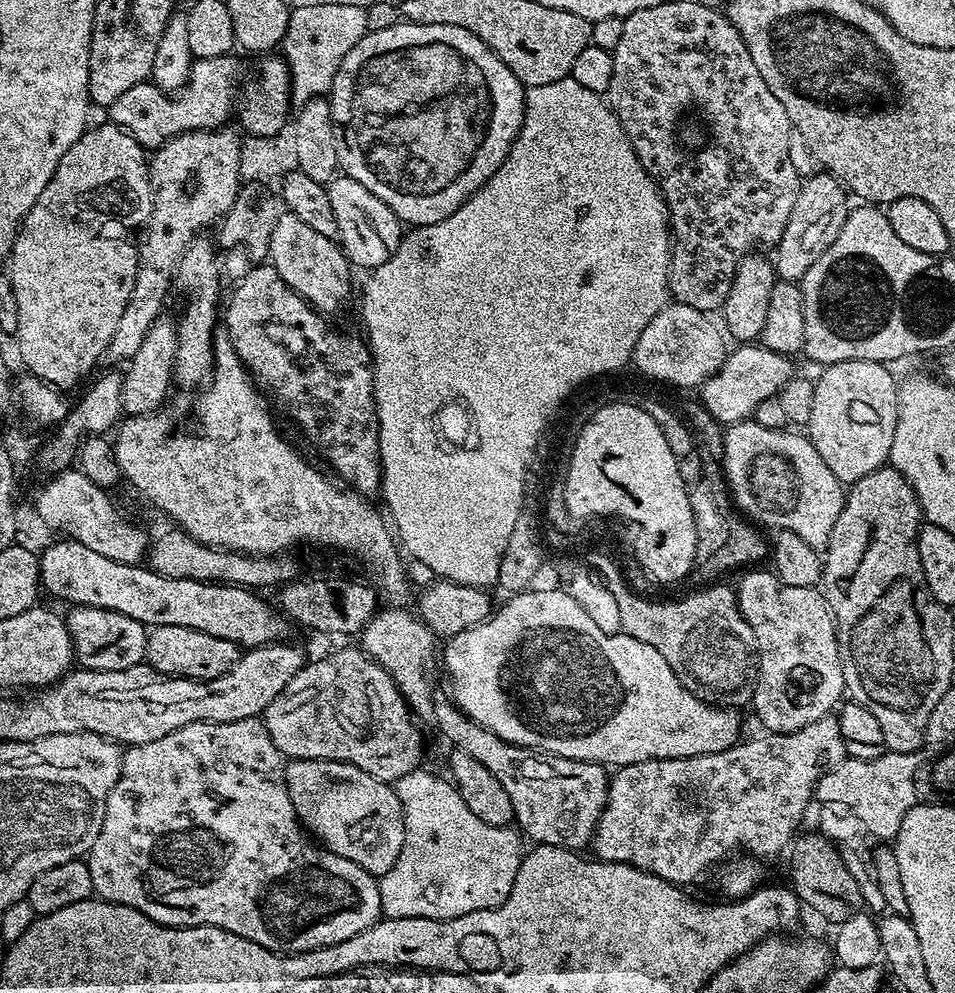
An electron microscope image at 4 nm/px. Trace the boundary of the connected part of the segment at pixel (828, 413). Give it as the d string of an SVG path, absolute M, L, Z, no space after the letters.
M847 360L827 365L814 380L814 407L806 435L814 450L822 454L822 462L838 477L841 484L851 486L874 470L889 463L890 446L894 442L896 419L900 409L898 380L892 377L887 363L878 360Z

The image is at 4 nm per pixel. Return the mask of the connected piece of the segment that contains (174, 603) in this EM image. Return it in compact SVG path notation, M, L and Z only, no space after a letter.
M60 538L57 544L49 546L45 552L39 553L40 557L40 583L45 593L49 592L52 596L57 596L60 600L69 600L69 605L75 606L77 604L89 604L95 608L105 608L106 610L114 610L118 614L126 614L126 618L134 618L138 622L142 622L145 626L186 626L194 630L202 630L208 634L214 634L218 638L226 638L230 642L240 645L241 649L247 650L250 648L260 648L264 644L278 644L281 642L288 642L293 639L292 630L294 624L279 608L268 604L263 600L259 591L251 588L242 588L235 584L222 584L219 582L209 582L207 580L187 580L186 578L170 578L163 576L157 572L153 572L151 567L141 566L140 564L123 564L122 562L114 562L114 558L106 558L106 554L98 554L98 550L89 550L86 546L82 546L78 540L69 540L67 538Z

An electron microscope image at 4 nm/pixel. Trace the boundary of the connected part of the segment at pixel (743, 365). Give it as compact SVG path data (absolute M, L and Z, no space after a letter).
M744 342L736 349L727 353L724 364L710 379L704 381L698 389L698 399L700 403L706 406L706 410L710 410L712 417L722 426L737 424L740 420L746 420L755 417L758 406L762 406L762 402L779 397L782 386L786 386L786 382L790 382L794 375L792 369L793 361L787 356L778 354L774 350L765 348L756 342Z

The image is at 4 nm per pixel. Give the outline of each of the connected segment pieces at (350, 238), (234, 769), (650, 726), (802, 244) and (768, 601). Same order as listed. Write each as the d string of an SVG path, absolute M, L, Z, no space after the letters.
M337 174L326 187L328 201L334 209L334 218L338 218L338 243L344 249L345 256L357 269L371 270L382 266L382 262L396 253L402 239L402 222L396 217L394 210L390 210L390 206L382 202L382 198L366 190L366 186L362 186L362 182L358 182L353 176Z
M254 716L238 722L199 720L166 734L166 738L131 745L120 761L118 782L114 790L110 790L110 798L106 798L102 830L98 830L98 838L94 838L94 846L86 857L93 893L99 899L109 900L111 904L125 904L135 908L154 922L165 924L167 928L221 928L223 932L261 944L263 948L277 954L313 952L315 948L334 946L365 932L382 916L377 877L362 870L362 866L329 852L315 839L310 838L296 816L294 802L290 800L288 788L284 785L284 765L285 761L274 746L263 719Z
M563 587L538 588L517 592L507 597L504 605L497 607L488 619L483 620L478 626L462 630L456 636L447 641L442 648L442 664L448 667L448 676L452 679L452 694L457 707L463 709L472 720L478 722L484 728L511 744L521 744L523 748L536 748L539 752L549 752L562 758L581 760L591 764L603 764L605 766L623 766L625 764L637 764L647 760L673 760L684 756L701 756L702 754L714 754L727 748L732 748L741 739L739 711L730 708L721 708L708 701L700 699L697 693L690 691L684 681L670 670L670 662L654 650L646 642L638 642L638 638L626 636L623 632L606 633L598 628L598 625L586 610L565 591Z
M823 170L817 171L817 176L812 176L803 181L798 194L798 202L794 202L794 210L790 210L790 222L786 222L786 230L782 232L782 238L774 246L774 263L776 265L777 277L781 280L791 280L798 282L805 276L809 267L818 262L818 258L822 258L822 254L830 246L830 242L834 242L834 238L838 238L838 234L842 230L842 226L846 226L846 218L850 211L849 193L846 191L843 183L831 172Z
M756 571L743 573L736 592L755 651L760 651L751 707L768 732L793 732L829 715L845 695L836 620L819 587L786 586L771 571Z

